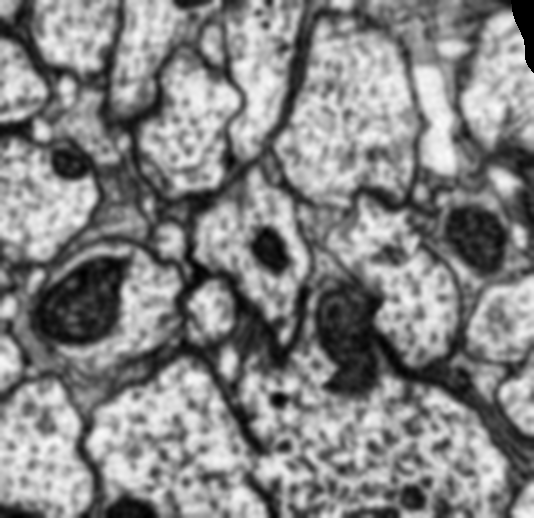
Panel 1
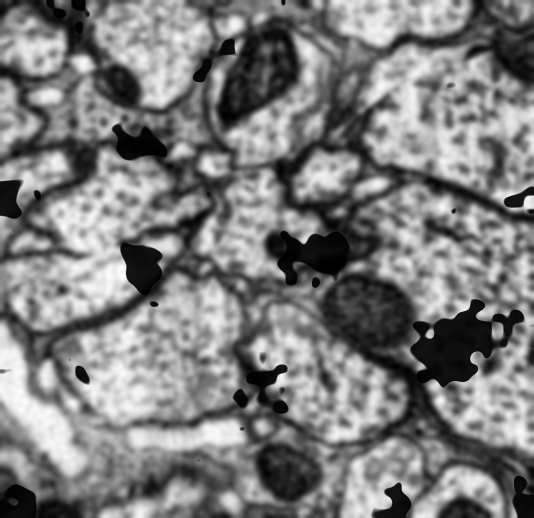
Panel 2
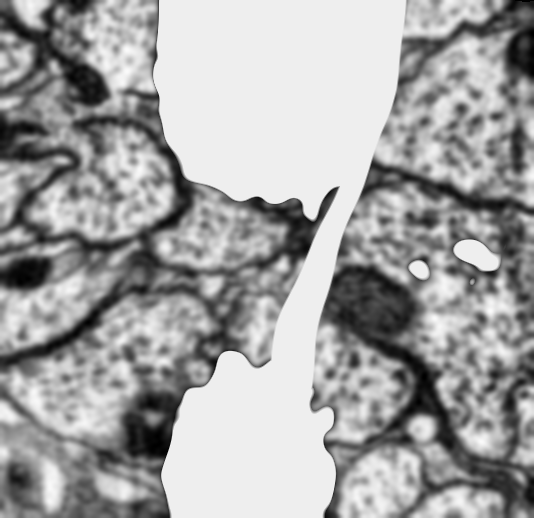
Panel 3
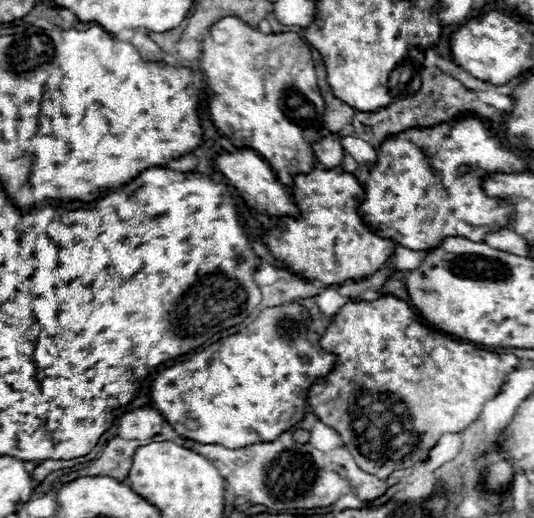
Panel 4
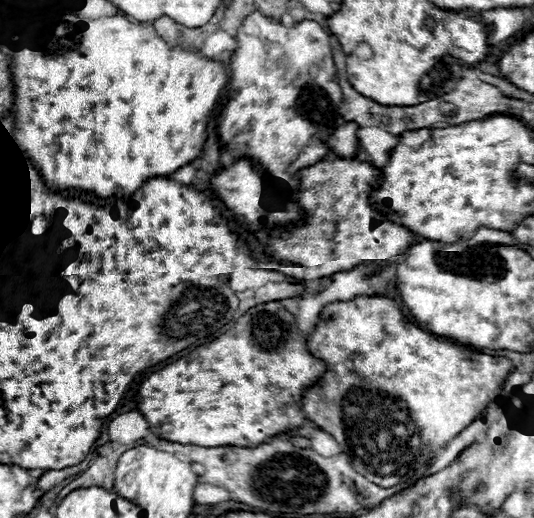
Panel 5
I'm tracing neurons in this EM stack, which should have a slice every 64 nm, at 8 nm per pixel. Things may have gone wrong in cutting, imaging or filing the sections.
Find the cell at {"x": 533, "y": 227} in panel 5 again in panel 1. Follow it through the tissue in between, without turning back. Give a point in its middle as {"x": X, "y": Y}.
{"x": 210, "y": 44}

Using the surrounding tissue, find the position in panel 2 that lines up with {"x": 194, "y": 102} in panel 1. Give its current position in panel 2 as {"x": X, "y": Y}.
{"x": 91, "y": 218}

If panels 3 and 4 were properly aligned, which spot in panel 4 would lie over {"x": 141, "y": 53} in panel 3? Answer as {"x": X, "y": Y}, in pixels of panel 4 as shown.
{"x": 336, "y": 51}

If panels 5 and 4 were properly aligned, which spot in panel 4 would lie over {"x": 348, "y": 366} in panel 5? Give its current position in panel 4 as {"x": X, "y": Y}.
{"x": 361, "y": 363}

